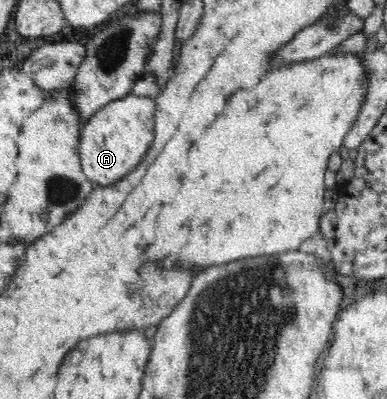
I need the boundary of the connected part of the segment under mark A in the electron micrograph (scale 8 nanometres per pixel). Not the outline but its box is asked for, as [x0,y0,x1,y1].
[78,93,155,185]

